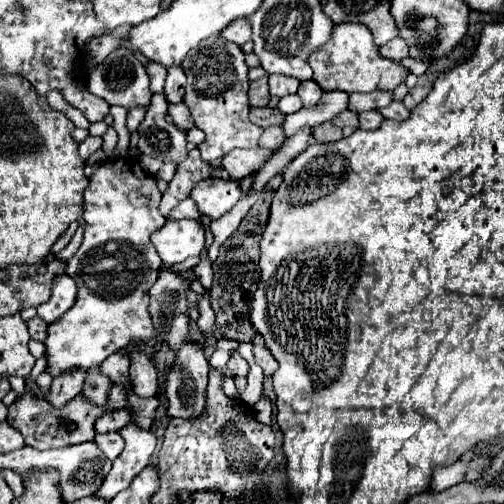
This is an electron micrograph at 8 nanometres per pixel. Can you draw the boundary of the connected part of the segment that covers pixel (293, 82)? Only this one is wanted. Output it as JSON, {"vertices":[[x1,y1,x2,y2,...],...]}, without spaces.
{"vertices":[[270,74,268,78,268,86,270,86,270,94,272,96,288,96,288,94,296,94,300,82,296,78,288,78,288,76,278,76,278,74]]}

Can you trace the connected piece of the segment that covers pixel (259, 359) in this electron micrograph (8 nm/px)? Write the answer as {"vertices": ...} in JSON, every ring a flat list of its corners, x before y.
{"vertices":[[262,342,254,344,254,360,256,360,256,364,264,370,266,376,272,376,272,372,278,368,278,362,274,360,274,356,270,354,270,350,268,350,266,344,262,344]]}

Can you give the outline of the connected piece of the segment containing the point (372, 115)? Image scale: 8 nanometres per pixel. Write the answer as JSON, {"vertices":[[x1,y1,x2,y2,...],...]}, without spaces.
{"vertices":[[360,112,358,120,360,120,358,128,362,128,362,130,376,130,382,124,384,118,378,112]]}

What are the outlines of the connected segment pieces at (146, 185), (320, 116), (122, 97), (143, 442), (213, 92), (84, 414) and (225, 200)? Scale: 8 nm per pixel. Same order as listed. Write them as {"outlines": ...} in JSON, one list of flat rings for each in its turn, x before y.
{"outlines":[[[136,158,108,160,92,176,84,190,84,240,68,260,66,274,78,286,78,300,72,310,48,326,46,358,52,376,74,366,100,366,110,354,128,342,148,340,154,326,148,314,148,290,162,266,150,234,166,224,158,212,160,190,154,176,142,170]],[[324,92,316,106,302,108,302,110,286,116,286,120,282,124,286,138,292,136,292,132,298,132,302,126,318,126,326,120,332,120,346,108,348,108,348,96,344,92]],[[114,50,98,68,94,68,88,74,88,90,100,98,104,98,108,104,118,104,124,108,148,108,152,100,150,92,150,80,146,74,146,68,142,62,128,50]],[[134,422,124,426,120,434,126,442,126,448,112,462,112,470,104,478,102,488,98,488,96,492,98,498,106,502,110,502,120,490,130,486,130,482,134,480,134,474,138,474,150,462,150,456,156,448,156,436,152,432,140,430]],[[212,36,202,40,182,62,188,76,184,104,190,108,196,126,206,134,204,142,198,146,204,162,216,162,226,152,234,148,256,148,262,128,248,120,248,66,244,62,244,52,238,44,222,40,222,36]],[[114,384,114,388,110,388,110,404,106,404,106,408,94,408,94,404,90,404,90,400,86,400,84,396,76,396,74,400,70,400,70,404,66,404,66,408,62,408,62,412,54,412,54,408,50,408,50,402,44,398,38,398,34,394,24,394,18,396,18,400,8,408,8,424,14,426,16,430,22,432,24,442,36,450,48,450,48,448,64,448,64,446,72,446,72,444,82,444,88,440,94,440,94,422,104,416,106,412,114,412,120,408,128,406,128,396,126,396,126,388,122,384]],[[210,178,198,182,190,196,194,198,200,214,212,216,212,220,216,220,242,198,242,188,238,188,238,180,232,178]]]}

